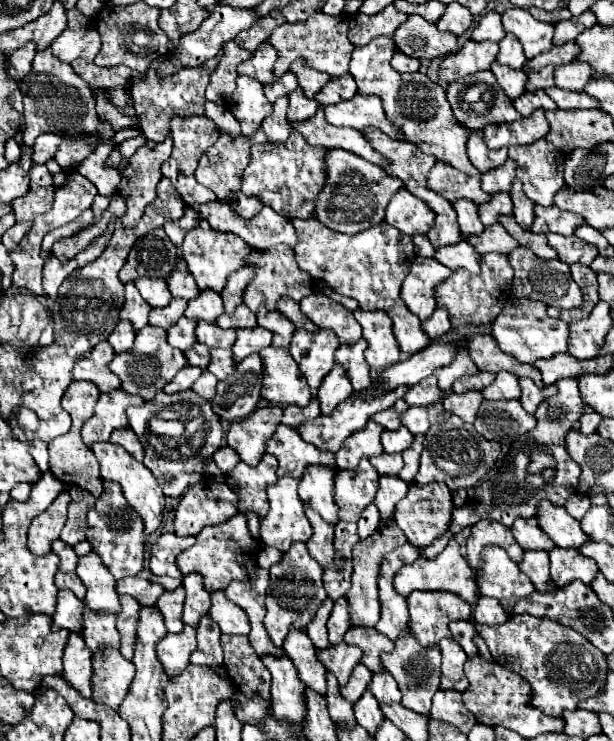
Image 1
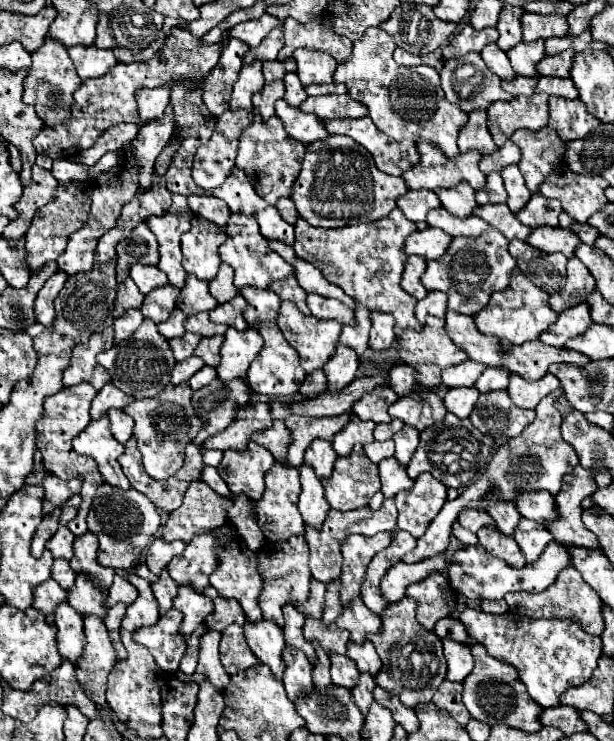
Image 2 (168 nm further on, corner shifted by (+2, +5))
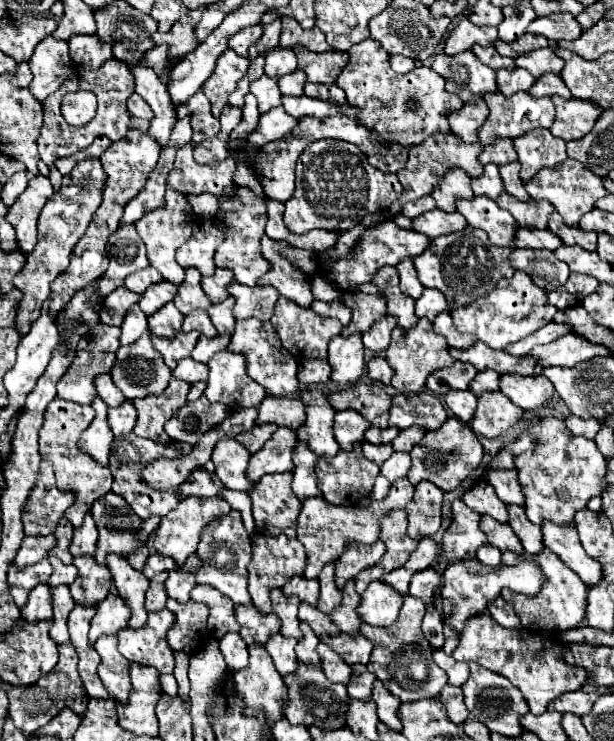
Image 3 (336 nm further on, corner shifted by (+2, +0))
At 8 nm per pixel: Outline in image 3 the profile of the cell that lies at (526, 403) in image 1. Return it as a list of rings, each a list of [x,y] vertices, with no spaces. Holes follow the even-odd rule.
[[[502,374],[500,392],[506,394],[516,406],[524,410],[540,408],[554,396],[554,386],[546,376],[520,376]]]

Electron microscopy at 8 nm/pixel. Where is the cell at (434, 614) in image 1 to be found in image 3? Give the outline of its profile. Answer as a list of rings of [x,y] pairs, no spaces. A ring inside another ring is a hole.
[[[426,568],[418,574],[414,574],[410,582],[410,596],[424,600],[424,604],[432,604],[436,598],[436,592],[440,588],[440,574],[434,568]]]

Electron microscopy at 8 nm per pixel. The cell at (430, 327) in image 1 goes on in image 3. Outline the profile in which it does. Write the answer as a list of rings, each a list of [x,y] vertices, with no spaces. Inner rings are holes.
[[[424,288],[422,296],[416,300],[416,316],[418,318],[428,318],[430,322],[448,308],[446,304],[446,298],[440,290],[430,290],[430,288]]]

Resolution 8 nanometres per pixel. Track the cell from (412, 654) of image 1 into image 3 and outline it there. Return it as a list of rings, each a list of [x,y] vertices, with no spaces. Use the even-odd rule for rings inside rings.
[[[406,596],[404,604],[400,608],[400,614],[396,618],[396,622],[390,628],[376,628],[376,626],[368,626],[362,624],[360,632],[374,644],[370,662],[366,664],[368,670],[386,684],[386,688],[398,696],[402,702],[414,702],[414,700],[422,700],[422,698],[436,698],[440,694],[440,690],[448,684],[448,676],[442,668],[438,668],[434,664],[434,660],[426,654],[422,654],[422,648],[432,648],[422,630],[422,618],[426,614],[426,606],[422,600],[414,598],[414,596]],[[410,650],[418,650],[416,654],[406,654]]]

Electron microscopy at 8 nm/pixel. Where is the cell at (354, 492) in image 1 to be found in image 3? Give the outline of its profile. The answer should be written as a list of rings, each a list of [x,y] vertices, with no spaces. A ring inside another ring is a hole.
[[[358,442],[354,450],[340,450],[330,462],[320,458],[314,472],[322,498],[332,504],[356,504],[362,494],[372,490],[380,466],[364,458],[362,444]]]

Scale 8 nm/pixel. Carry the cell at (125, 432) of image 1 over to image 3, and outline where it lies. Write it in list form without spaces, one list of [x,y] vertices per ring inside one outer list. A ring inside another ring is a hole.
[[[126,400],[118,408],[110,408],[108,410],[108,424],[110,424],[114,436],[122,436],[122,434],[132,432],[134,424],[136,424],[136,416],[138,416],[138,412],[134,410],[132,400]]]

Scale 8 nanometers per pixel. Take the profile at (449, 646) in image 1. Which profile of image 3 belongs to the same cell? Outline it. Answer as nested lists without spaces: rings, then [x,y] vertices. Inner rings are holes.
[[[434,650],[432,654],[434,662],[448,674],[448,684],[452,686],[462,686],[468,676],[470,676],[470,670],[468,670],[468,664],[466,662],[456,662],[452,656],[448,656],[446,652],[442,650]]]

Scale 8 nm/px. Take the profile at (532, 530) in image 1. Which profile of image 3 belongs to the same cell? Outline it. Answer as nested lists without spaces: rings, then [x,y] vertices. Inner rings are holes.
[[[476,482],[470,488],[466,488],[460,500],[478,514],[490,514],[498,522],[508,522],[508,512],[504,502],[494,494],[494,488],[486,482]]]

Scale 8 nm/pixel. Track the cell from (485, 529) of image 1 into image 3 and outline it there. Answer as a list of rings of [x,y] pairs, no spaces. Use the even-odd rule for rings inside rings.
[[[462,500],[452,502],[452,524],[442,538],[442,556],[446,562],[474,558],[476,550],[486,544],[486,534],[480,530],[480,516]]]

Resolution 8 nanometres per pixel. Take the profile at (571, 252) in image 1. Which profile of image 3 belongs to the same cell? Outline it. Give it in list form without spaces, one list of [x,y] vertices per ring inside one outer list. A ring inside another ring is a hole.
[[[518,228],[518,234],[514,236],[514,246],[516,248],[548,248],[548,250],[556,250],[558,246],[562,246],[562,240],[556,234],[552,234],[548,228],[544,228],[544,230]]]

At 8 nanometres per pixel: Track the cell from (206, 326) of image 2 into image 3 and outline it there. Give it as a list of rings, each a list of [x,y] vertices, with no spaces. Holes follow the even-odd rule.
[[[192,310],[190,314],[184,316],[184,322],[182,322],[182,332],[190,332],[190,330],[198,330],[200,334],[204,336],[216,336],[216,328],[214,324],[210,322],[206,310]]]

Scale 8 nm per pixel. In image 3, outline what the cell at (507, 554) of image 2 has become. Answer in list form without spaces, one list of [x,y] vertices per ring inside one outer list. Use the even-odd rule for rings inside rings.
[[[482,514],[480,528],[488,536],[488,544],[490,546],[496,546],[500,552],[514,550],[516,554],[522,554],[522,544],[518,542],[518,536],[514,534],[514,530],[510,530],[510,526],[506,522],[498,524],[488,514]]]

